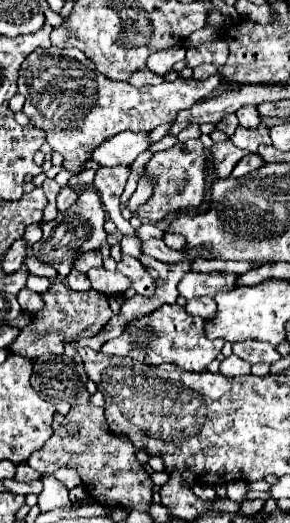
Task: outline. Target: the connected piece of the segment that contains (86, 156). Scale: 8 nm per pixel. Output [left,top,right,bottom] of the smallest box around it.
[18,49,220,175]

